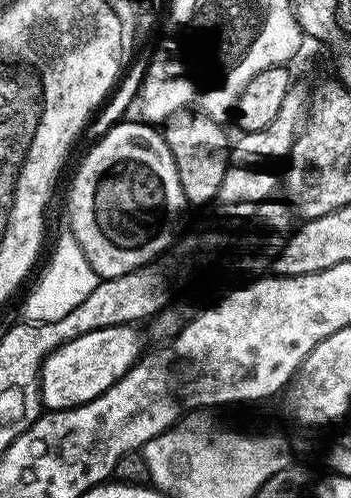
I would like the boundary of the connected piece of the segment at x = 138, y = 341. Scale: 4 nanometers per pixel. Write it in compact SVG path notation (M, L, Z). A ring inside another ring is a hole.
M130 325L85 332L48 355L39 372L42 405L48 411L72 410L104 394L114 382L125 377L144 353L143 338L135 330L138 329Z

